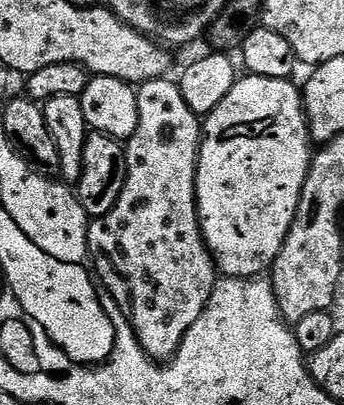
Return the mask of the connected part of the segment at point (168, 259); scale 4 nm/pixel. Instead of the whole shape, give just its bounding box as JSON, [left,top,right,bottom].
[89,77,219,360]

